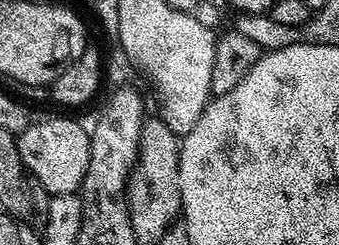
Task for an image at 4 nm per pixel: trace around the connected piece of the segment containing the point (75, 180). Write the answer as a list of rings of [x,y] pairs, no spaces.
[[[42,119],[31,122],[17,136],[20,157],[24,161],[29,178],[44,188],[47,195],[73,195],[88,173],[91,132],[86,131],[74,119]]]

